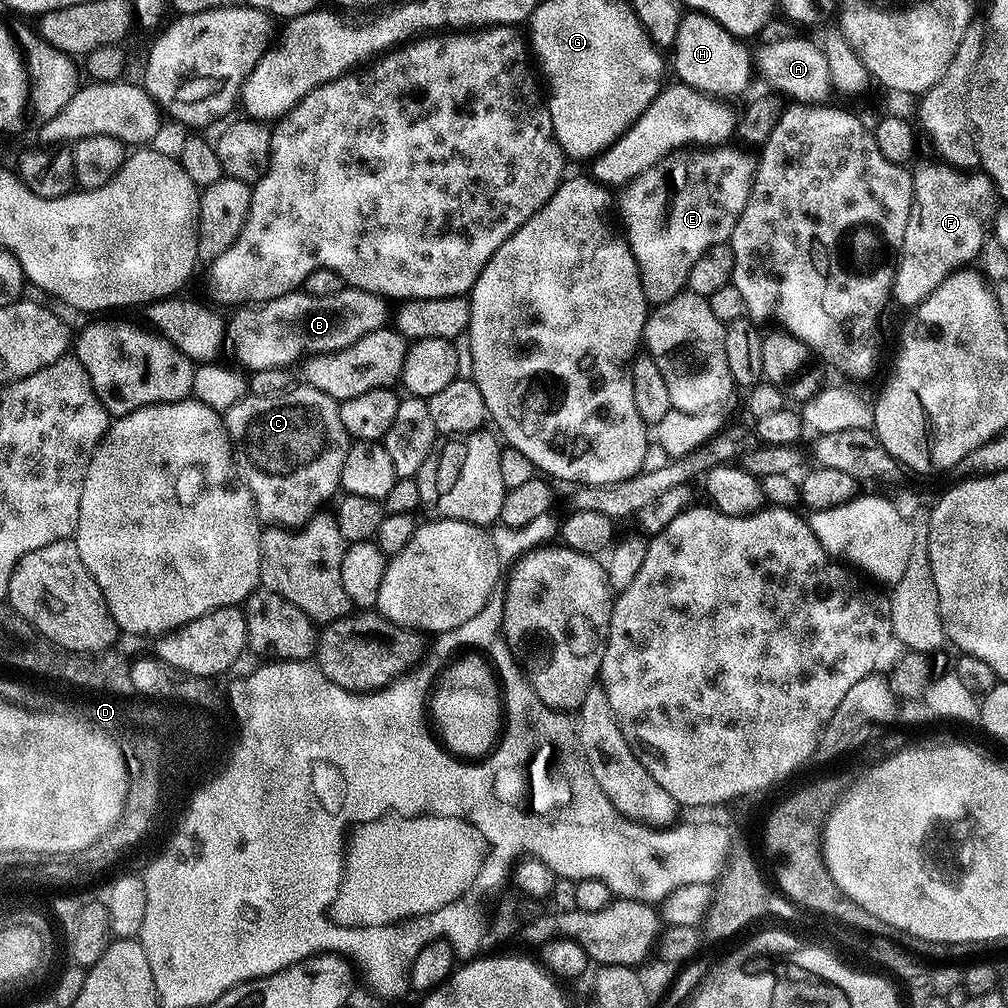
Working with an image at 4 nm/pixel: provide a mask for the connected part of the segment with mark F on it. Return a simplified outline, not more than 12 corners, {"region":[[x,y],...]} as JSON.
{"region":[[915,169],[891,299],[918,307],[979,257],[991,178]]}

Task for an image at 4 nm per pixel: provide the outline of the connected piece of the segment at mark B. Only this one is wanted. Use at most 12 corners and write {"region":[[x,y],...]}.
{"region":[[345,286],[241,303],[235,363],[257,372],[344,351],[389,301]]}

